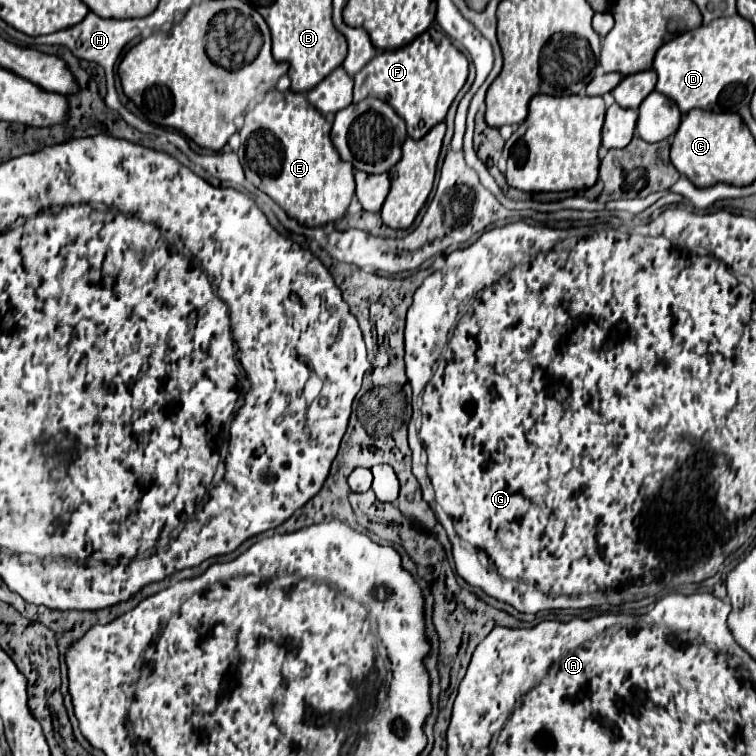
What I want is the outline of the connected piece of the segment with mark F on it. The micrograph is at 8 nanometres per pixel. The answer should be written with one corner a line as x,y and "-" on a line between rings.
429,27
413,43
375,55
355,75
353,101
361,101
365,97
387,101
407,123
409,137
421,139
431,131
431,127
445,119
453,99
467,81
467,73
469,61
465,55
447,39
443,31

